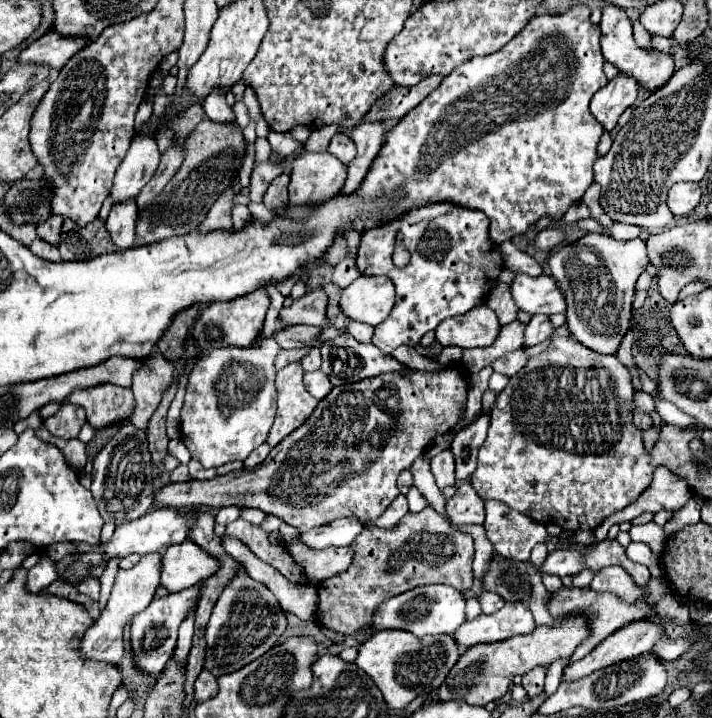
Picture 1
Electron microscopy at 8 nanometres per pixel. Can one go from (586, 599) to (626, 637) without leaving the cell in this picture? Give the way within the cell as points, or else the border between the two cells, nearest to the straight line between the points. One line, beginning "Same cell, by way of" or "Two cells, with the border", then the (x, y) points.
Two cells, with the border (573, 662), (585, 657), (606, 637), (613, 635), (618, 629), (625, 627), (628, 623), (648, 619), (648, 621), (657, 623), (661, 628), (665, 629)

